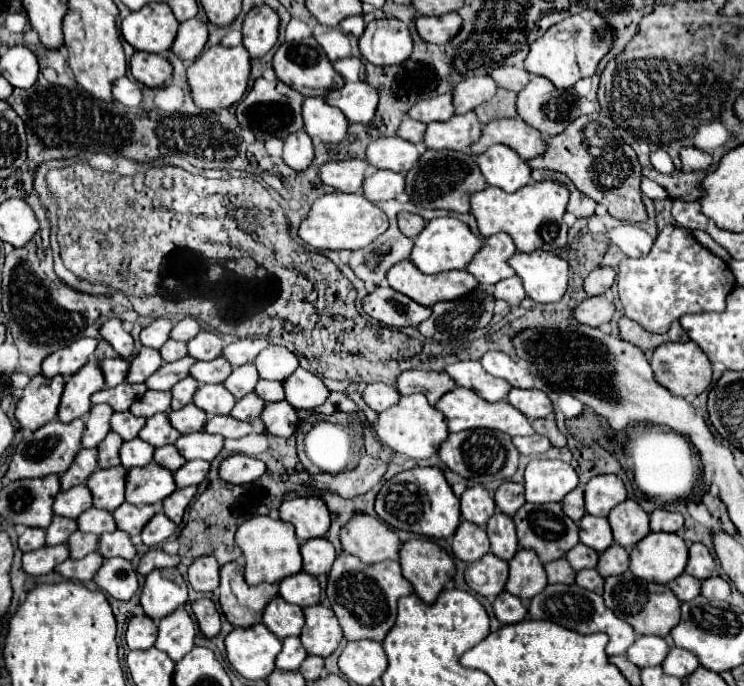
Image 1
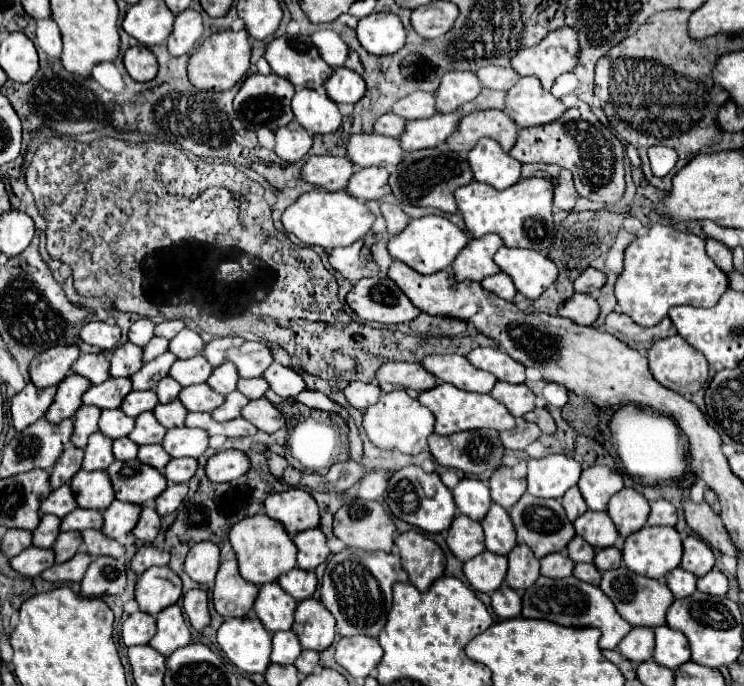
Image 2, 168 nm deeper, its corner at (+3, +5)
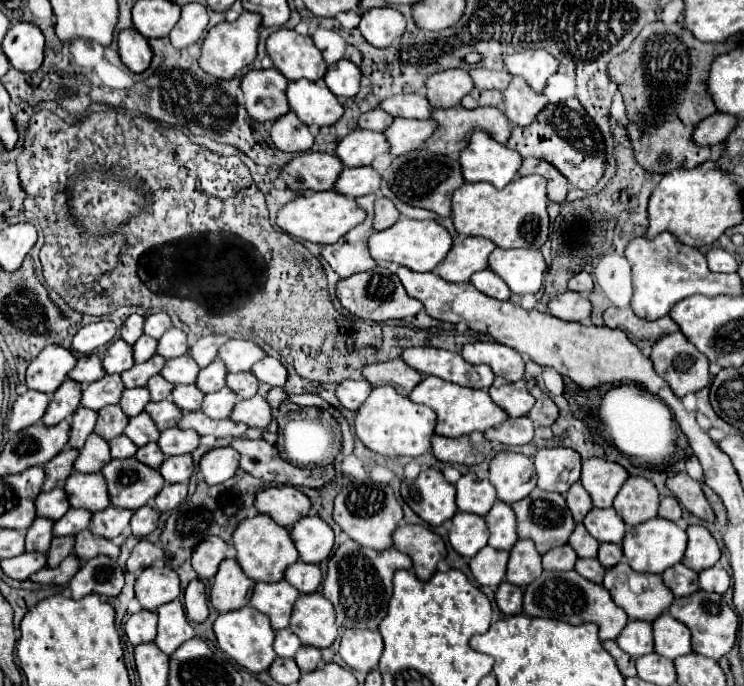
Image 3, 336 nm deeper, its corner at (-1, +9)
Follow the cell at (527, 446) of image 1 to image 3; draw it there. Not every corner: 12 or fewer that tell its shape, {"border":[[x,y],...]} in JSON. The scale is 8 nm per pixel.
{"border":[[528,416],[508,418],[484,434],[492,442],[524,446],[532,442]]}

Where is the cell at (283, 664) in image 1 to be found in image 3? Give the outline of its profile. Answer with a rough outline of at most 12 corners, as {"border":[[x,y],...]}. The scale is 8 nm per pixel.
{"border":[[290,628],[278,630],[274,650],[280,658],[294,658],[302,646]]}

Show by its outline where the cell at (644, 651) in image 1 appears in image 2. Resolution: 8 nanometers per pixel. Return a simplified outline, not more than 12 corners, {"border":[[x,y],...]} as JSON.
{"border":[[632,628],[618,652],[636,664],[650,660],[654,632]]}

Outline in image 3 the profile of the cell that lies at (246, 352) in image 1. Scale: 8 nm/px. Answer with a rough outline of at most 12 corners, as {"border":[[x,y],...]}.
{"border":[[226,334],[202,336],[190,356],[204,368],[218,358],[230,338]]}

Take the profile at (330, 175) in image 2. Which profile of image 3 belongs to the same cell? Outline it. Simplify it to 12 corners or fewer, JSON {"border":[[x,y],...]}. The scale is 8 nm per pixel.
{"border":[[298,154],[280,172],[290,190],[332,190],[344,164],[334,154]]}

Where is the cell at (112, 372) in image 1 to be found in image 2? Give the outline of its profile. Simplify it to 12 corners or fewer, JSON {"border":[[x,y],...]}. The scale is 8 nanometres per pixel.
{"border":[[82,354],[72,372],[100,384],[110,378],[104,354]]}

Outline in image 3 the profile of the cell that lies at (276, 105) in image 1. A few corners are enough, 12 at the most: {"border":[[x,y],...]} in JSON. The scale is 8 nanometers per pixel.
{"border":[[276,68],[250,70],[240,88],[256,122],[290,110],[288,80]]}

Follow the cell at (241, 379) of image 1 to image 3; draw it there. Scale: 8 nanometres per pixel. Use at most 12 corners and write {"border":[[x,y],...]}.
{"border":[[222,360],[200,370],[196,384],[206,394],[226,386]]}

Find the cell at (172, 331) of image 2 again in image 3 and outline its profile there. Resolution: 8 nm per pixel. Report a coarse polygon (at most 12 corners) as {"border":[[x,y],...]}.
{"border":[[166,312],[146,316],[144,332],[160,338],[172,320]]}

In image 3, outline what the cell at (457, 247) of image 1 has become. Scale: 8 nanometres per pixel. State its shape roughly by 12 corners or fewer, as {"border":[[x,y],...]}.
{"border":[[400,218],[368,240],[376,262],[432,272],[452,250],[436,220]]}

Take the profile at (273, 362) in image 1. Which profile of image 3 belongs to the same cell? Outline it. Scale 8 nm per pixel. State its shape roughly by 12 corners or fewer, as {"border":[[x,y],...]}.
{"border":[[250,340],[220,348],[228,372],[248,372],[266,352]]}

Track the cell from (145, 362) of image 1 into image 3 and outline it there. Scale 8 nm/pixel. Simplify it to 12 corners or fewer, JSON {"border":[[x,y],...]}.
{"border":[[112,342],[102,364],[108,374],[134,366],[132,346]]}

